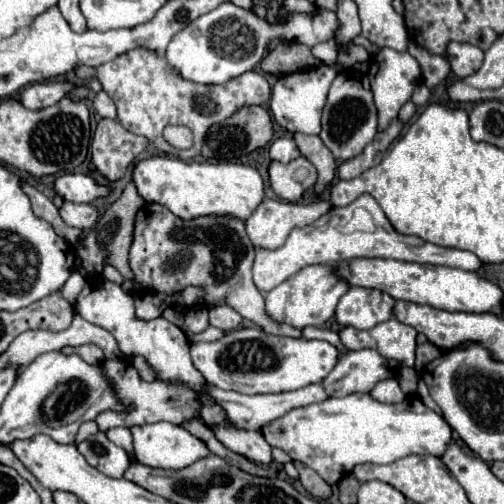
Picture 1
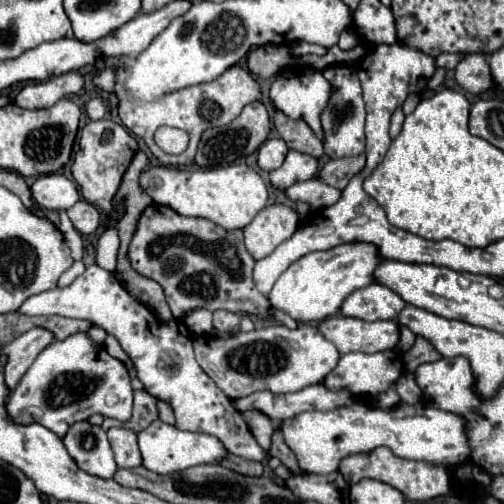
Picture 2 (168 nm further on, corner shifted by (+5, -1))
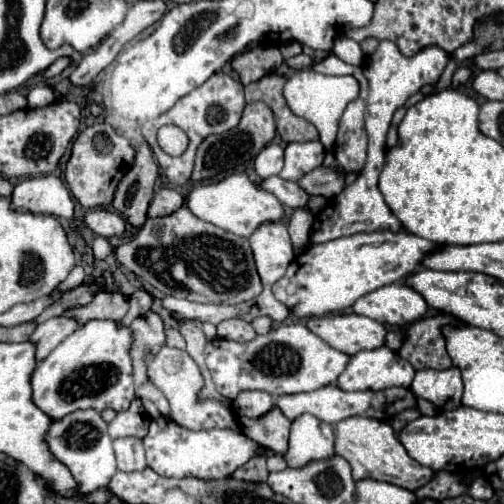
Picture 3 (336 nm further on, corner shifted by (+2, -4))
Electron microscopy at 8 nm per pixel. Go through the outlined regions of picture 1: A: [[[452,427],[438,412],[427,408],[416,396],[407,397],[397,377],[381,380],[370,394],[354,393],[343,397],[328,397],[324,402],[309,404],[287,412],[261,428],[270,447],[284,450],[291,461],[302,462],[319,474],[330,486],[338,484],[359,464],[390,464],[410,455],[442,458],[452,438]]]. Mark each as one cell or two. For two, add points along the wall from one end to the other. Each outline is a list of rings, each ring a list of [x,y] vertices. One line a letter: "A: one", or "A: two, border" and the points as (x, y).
A: two, border (369, 395), (382, 403), (398, 403), (406, 398)

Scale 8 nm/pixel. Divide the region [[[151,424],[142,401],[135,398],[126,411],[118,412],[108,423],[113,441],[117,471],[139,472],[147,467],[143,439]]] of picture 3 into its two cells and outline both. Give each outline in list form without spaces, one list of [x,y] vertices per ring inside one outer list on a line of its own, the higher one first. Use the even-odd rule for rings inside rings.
[[[135,398],[126,411],[118,412],[108,423],[108,434],[113,440],[136,437],[144,439],[151,424],[150,416],[146,414],[142,401]]]
[[[126,437],[113,440],[117,471],[139,472],[147,467],[143,439]]]

